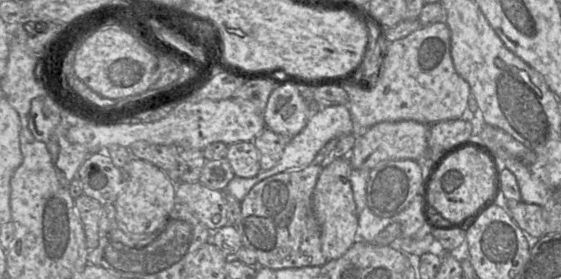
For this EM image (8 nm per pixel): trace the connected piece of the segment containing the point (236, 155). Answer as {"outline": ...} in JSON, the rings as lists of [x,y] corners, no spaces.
{"outline":[[[240,141],[228,145],[226,158],[235,176],[251,178],[262,171],[260,154],[253,141]]]}

